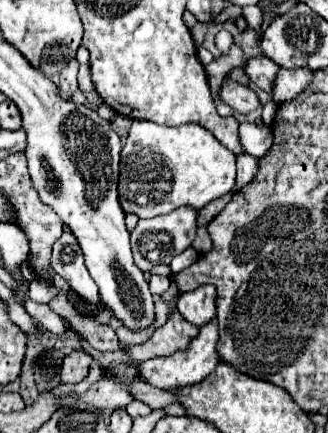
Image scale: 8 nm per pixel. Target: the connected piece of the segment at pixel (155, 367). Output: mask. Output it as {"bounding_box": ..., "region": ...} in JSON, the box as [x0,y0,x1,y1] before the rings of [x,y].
{"bounding_box":[140,319,218,391],"region":[[[216,319],[204,327],[200,327],[198,337],[190,343],[188,351],[178,351],[170,357],[158,357],[158,359],[150,359],[140,363],[140,377],[142,381],[150,383],[152,387],[164,389],[164,391],[172,391],[172,389],[180,389],[186,385],[196,385],[202,379],[206,379],[214,367],[218,365],[218,355],[216,355],[216,341],[218,341],[218,323]]]}

